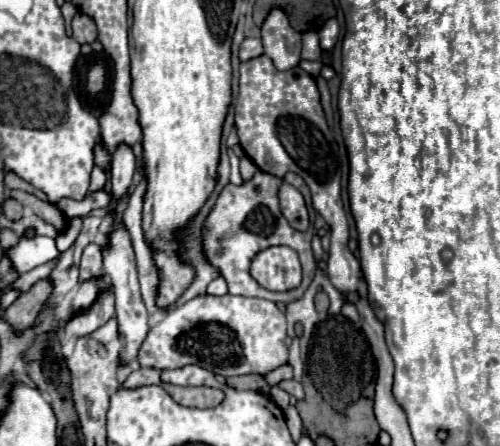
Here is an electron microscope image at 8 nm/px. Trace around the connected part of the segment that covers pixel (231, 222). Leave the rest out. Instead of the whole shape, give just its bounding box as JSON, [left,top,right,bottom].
[204,171,316,303]

